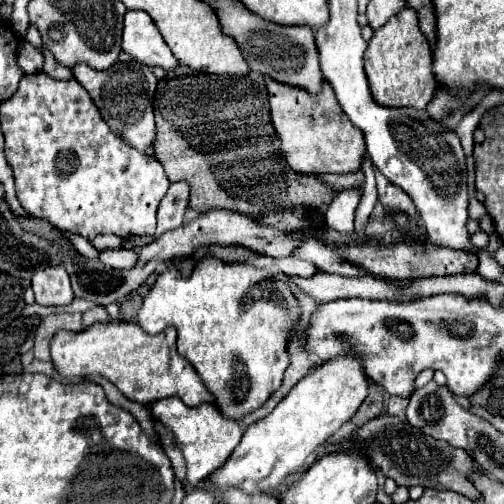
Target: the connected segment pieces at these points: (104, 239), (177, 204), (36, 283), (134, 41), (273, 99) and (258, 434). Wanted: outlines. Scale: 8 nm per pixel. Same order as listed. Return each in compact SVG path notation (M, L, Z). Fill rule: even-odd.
M96 236L94 240L90 240L90 244L96 250L104 250L104 248L122 248L122 240L116 236Z
M176 182L168 188L166 196L162 198L162 202L158 206L156 238L168 230L182 226L184 212L188 208L188 192L190 192L190 186L186 182Z
M46 268L32 276L36 302L42 306L66 306L74 300L74 292L64 268Z
M128 10L124 14L124 34L122 50L146 66L162 66L164 70L176 68L178 60L172 56L170 48L164 44L156 24L142 10Z
M264 76L264 80L272 124L282 142L280 152L292 170L300 174L348 174L360 170L362 156L366 152L364 134L348 120L348 116L344 116L330 84L324 84L322 92L312 96L304 90L278 84L276 80L272 82L270 76Z
M344 352L330 360L320 362L320 366L314 366L300 382L296 382L288 396L266 418L246 428L238 448L232 452L228 462L216 474L210 476L210 480L216 484L216 488L236 486L242 488L244 492L272 492L274 488L278 488L278 484L284 482L288 474L296 472L320 444L324 444L344 422L348 422L356 414L366 396L368 396L368 376L356 352Z

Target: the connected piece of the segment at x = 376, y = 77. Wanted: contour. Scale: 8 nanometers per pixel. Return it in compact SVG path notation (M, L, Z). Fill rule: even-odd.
M412 8L400 10L384 26L374 30L364 52L364 70L370 92L382 106L412 106L416 110L424 110L434 98L436 82L432 76L432 50L416 24L416 12L412 12Z

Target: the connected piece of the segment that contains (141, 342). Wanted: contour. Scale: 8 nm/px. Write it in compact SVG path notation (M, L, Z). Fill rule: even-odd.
M96 322L94 326L82 332L66 332L66 330L56 332L50 344L50 352L52 352L52 364L60 376L72 378L72 376L100 374L108 378L126 398L140 402L144 406L150 406L156 400L170 398L170 396L180 396L186 406L214 402L214 396L208 392L208 388L204 386L202 378L192 368L192 364L176 352L176 328L174 326L168 326L160 334L150 336L136 322Z

